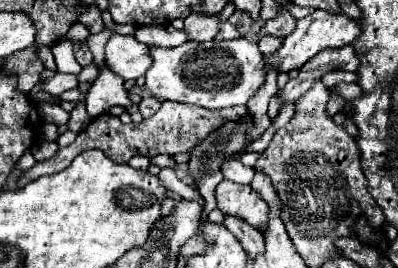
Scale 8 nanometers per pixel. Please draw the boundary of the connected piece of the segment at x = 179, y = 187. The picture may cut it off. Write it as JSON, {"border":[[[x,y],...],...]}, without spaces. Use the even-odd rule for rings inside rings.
{"border":[[[162,168],[159,172],[159,179],[163,185],[167,185],[167,187],[169,187],[169,191],[173,191],[173,193],[177,193],[177,195],[185,197],[185,199],[197,201],[199,205],[205,205],[205,199],[201,197],[201,193],[197,193],[195,189],[187,187],[185,183],[177,179],[175,171],[172,168]],[[165,177],[167,177],[167,179],[165,179]]]}

